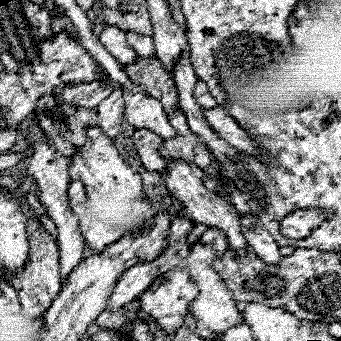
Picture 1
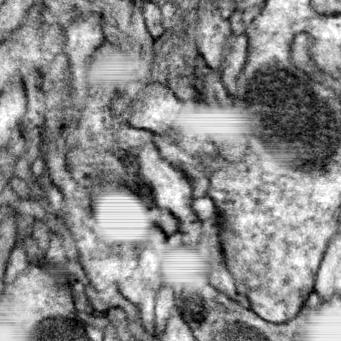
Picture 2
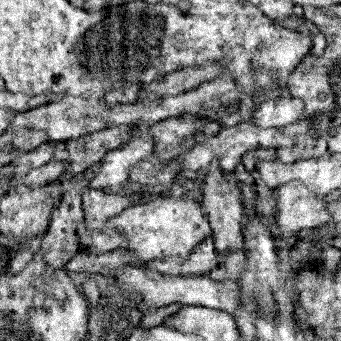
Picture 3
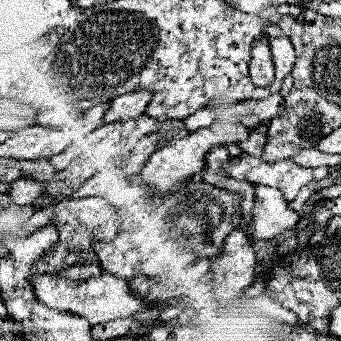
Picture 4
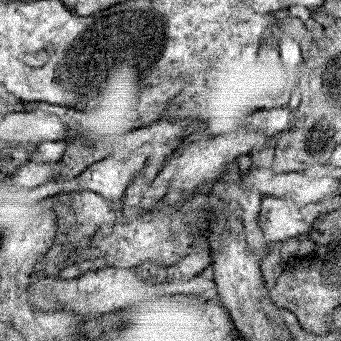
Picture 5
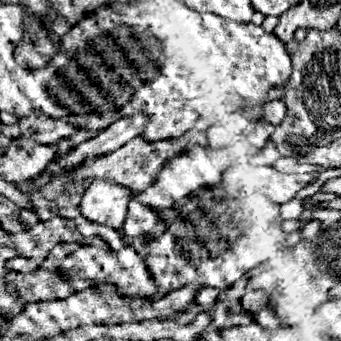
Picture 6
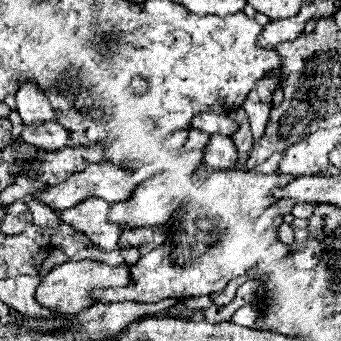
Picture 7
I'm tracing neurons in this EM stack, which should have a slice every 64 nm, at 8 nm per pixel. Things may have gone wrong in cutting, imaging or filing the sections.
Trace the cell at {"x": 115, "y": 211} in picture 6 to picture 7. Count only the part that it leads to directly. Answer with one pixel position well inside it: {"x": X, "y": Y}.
{"x": 89, "y": 219}

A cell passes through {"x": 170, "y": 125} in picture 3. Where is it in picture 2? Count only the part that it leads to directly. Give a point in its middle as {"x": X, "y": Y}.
{"x": 186, "y": 147}

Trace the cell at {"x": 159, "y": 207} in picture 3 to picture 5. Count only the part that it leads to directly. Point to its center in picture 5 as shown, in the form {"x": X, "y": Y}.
{"x": 141, "y": 242}

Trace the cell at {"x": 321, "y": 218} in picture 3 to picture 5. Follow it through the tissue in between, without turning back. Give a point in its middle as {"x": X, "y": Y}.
{"x": 280, "y": 223}

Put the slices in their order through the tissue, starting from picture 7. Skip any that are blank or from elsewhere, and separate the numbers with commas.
7, 6, 2, 4, 5, 1, 3

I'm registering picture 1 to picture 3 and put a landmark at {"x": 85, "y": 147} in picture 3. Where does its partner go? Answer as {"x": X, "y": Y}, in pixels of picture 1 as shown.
{"x": 157, "y": 77}

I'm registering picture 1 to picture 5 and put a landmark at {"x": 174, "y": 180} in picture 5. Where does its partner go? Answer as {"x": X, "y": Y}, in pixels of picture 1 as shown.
{"x": 160, "y": 172}

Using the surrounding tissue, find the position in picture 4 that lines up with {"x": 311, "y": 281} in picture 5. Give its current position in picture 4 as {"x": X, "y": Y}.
{"x": 312, "y": 278}

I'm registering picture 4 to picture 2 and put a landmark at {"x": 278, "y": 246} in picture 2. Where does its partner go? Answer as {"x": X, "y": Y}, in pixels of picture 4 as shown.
{"x": 232, "y": 53}

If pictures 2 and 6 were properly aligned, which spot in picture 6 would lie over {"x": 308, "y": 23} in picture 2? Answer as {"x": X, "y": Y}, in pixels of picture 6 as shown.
{"x": 3, "y": 54}

